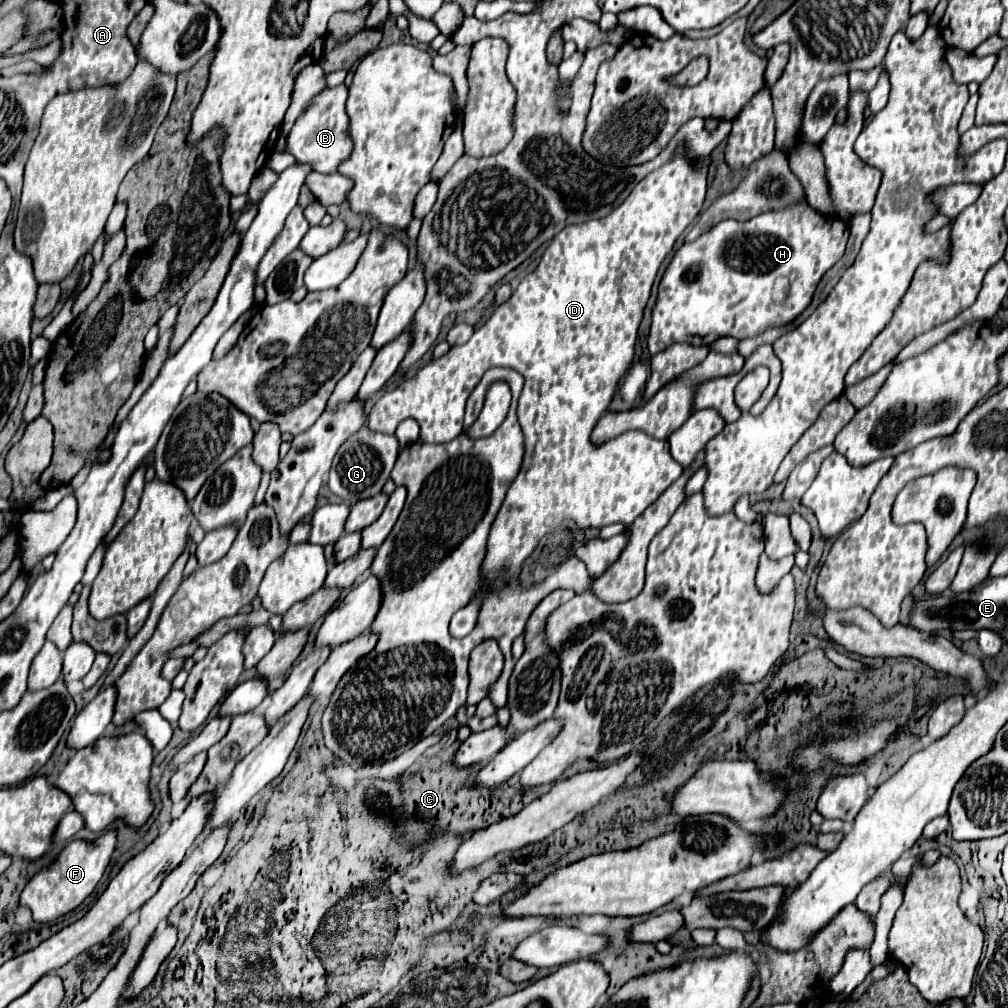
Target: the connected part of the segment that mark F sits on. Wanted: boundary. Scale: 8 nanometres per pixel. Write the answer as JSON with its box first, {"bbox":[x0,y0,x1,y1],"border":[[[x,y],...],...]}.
{"bbox":[21,829,117,923],"border":[[[107,829],[99,841],[89,843],[89,841],[71,841],[61,855],[57,857],[57,861],[49,867],[39,871],[23,889],[21,893],[21,905],[31,909],[33,921],[37,923],[49,923],[61,915],[67,915],[69,911],[73,911],[75,907],[79,907],[97,887],[97,883],[101,881],[109,861],[111,861],[111,853],[115,849],[117,843],[117,835],[113,829]]]}

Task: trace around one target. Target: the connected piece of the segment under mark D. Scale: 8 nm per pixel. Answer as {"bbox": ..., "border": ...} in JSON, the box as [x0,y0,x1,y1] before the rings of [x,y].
{"bbox":[369,147,709,587],"border":[[[677,147],[677,151],[673,153],[673,157],[669,159],[667,165],[661,165],[659,169],[655,169],[653,173],[649,173],[643,181],[639,181],[635,185],[635,189],[631,191],[631,195],[605,219],[595,219],[595,221],[587,221],[587,223],[581,223],[581,225],[569,225],[565,227],[563,231],[557,233],[557,237],[551,239],[551,243],[547,245],[537,269],[533,273],[529,273],[521,285],[517,287],[517,291],[509,297],[507,303],[499,305],[499,309],[493,313],[493,317],[473,333],[473,337],[465,343],[465,345],[455,345],[449,349],[447,355],[439,357],[437,361],[425,365],[423,369],[417,371],[415,377],[403,381],[397,389],[385,393],[375,405],[373,409],[369,411],[369,429],[373,429],[375,432],[394,434],[394,428],[400,423],[400,417],[402,415],[411,415],[413,419],[417,419],[417,423],[421,425],[421,443],[449,443],[453,441],[455,437],[459,437],[463,433],[463,409],[465,409],[465,401],[469,397],[469,393],[475,389],[475,385],[479,383],[481,375],[489,369],[489,367],[511,367],[515,371],[519,371],[523,377],[525,377],[525,387],[523,387],[523,393],[519,397],[519,409],[517,409],[517,417],[519,417],[519,423],[521,423],[521,429],[523,429],[523,435],[525,435],[525,459],[523,459],[523,465],[521,465],[521,471],[517,475],[517,479],[513,481],[513,485],[509,487],[507,491],[507,497],[501,505],[501,511],[497,513],[495,521],[493,521],[493,527],[491,527],[491,533],[489,533],[489,545],[487,545],[487,557],[483,561],[483,571],[487,573],[487,577],[493,581],[495,587],[501,587],[505,585],[505,581],[513,575],[517,575],[523,567],[523,561],[533,553],[533,549],[537,547],[539,539],[551,531],[553,527],[557,527],[563,519],[573,519],[581,529],[585,527],[603,527],[603,525],[611,525],[611,523],[625,523],[625,525],[631,525],[651,503],[657,501],[657,497],[679,477],[679,473],[683,471],[683,467],[671,457],[669,453],[669,443],[667,441],[659,441],[659,439],[653,439],[649,435],[645,435],[643,431],[627,431],[599,447],[595,447],[591,443],[591,431],[599,419],[599,415],[603,415],[603,411],[607,409],[611,397],[613,397],[613,391],[617,389],[617,383],[619,379],[625,375],[625,371],[629,369],[631,365],[631,359],[633,359],[633,349],[635,349],[635,339],[637,339],[637,329],[639,329],[639,321],[643,317],[643,309],[647,305],[647,299],[651,295],[651,287],[653,287],[653,281],[655,281],[655,275],[659,271],[659,265],[661,261],[665,259],[665,255],[673,249],[673,243],[675,239],[681,235],[681,231],[685,231],[687,225],[693,223],[693,219],[697,217],[697,213],[701,211],[701,205],[703,205],[703,199],[705,199],[705,187],[707,187],[707,167],[709,167],[709,159],[701,159],[701,161],[693,161],[685,155],[685,149],[683,147]]]}

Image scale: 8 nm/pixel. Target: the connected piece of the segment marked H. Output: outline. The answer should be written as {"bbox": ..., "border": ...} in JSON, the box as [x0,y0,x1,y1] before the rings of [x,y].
{"bbox":[649,201,849,355],"border":[[[799,201],[793,205],[787,205],[783,209],[777,211],[769,211],[769,213],[761,213],[749,221],[739,221],[727,219],[715,225],[711,230],[703,233],[693,243],[685,243],[671,259],[661,283],[659,283],[659,293],[657,293],[657,303],[653,307],[653,321],[651,321],[651,331],[649,331],[649,351],[651,355],[663,351],[665,347],[673,345],[673,343],[691,343],[691,345],[705,345],[709,347],[713,341],[717,341],[719,337],[735,337],[735,339],[743,339],[743,337],[753,337],[757,333],[761,333],[767,327],[775,327],[775,325],[785,325],[789,321],[793,321],[809,303],[811,297],[817,289],[817,283],[821,281],[821,277],[843,257],[845,253],[845,243],[849,237],[849,227],[843,219],[839,217],[831,217],[831,215],[821,215],[815,209],[811,209],[807,205],[807,201]]]}

